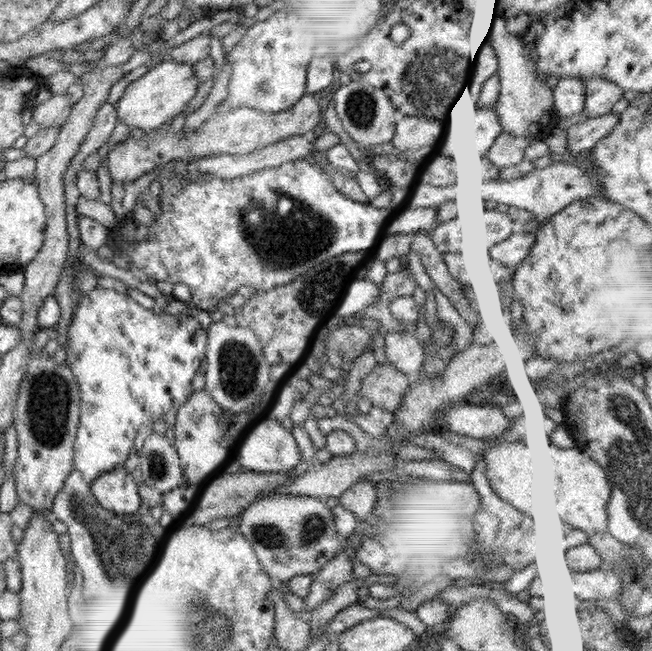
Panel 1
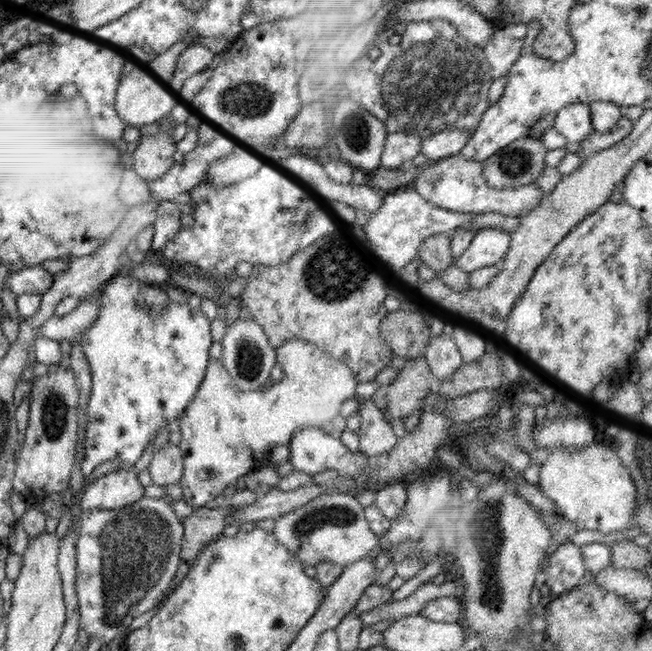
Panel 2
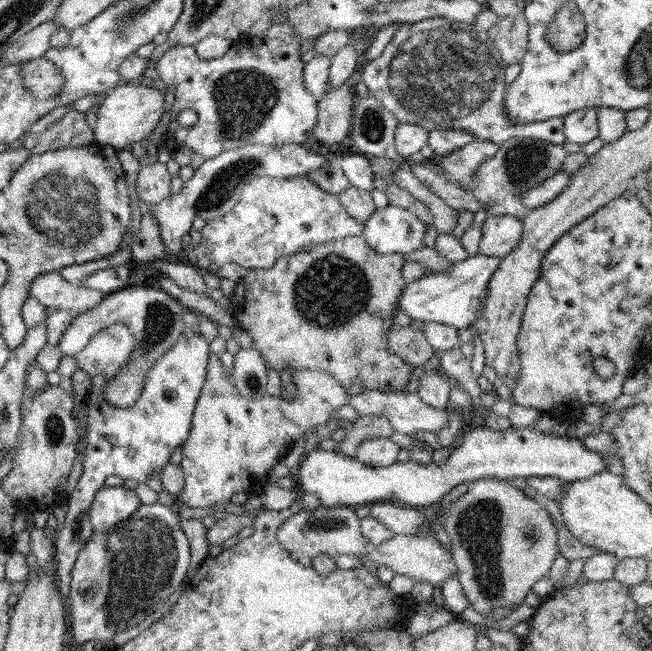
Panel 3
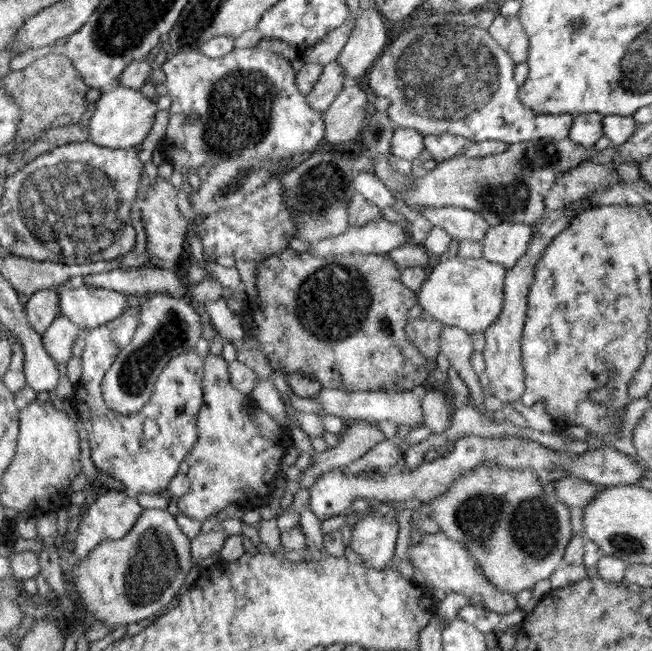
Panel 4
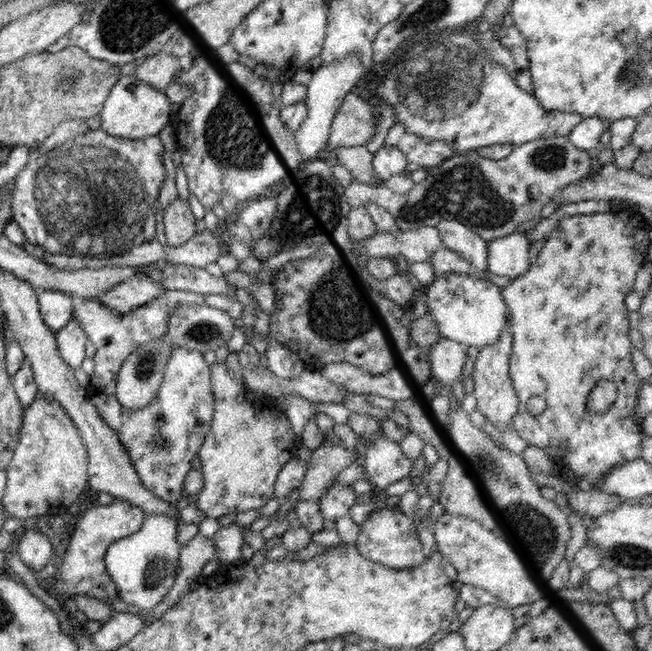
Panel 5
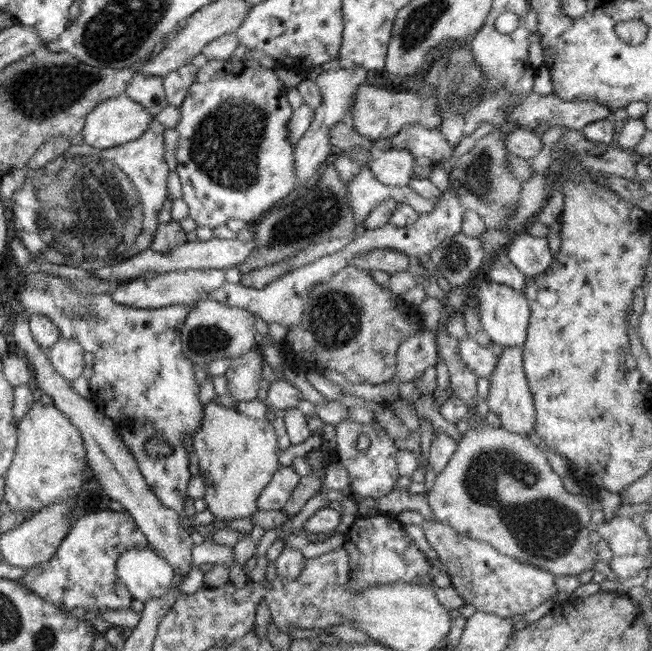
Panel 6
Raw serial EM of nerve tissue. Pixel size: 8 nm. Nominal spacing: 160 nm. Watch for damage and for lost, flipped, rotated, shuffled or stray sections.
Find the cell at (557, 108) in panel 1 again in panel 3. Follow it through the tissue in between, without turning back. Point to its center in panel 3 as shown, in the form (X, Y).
(581, 127)

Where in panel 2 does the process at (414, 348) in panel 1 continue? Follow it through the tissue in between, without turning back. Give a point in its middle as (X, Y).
(442, 354)

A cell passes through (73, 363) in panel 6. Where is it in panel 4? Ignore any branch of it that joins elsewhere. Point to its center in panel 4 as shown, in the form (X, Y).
(59, 339)

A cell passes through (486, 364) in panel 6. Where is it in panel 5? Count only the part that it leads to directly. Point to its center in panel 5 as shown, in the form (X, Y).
(448, 359)

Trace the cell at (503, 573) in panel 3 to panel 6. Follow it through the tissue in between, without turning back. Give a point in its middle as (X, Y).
(499, 489)

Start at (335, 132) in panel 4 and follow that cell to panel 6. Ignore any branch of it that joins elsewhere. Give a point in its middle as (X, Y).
(377, 114)

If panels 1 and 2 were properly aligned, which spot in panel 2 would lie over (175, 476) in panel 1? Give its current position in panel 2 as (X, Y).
(175, 460)

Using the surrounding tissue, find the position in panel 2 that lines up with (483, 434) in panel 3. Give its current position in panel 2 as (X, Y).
(494, 419)

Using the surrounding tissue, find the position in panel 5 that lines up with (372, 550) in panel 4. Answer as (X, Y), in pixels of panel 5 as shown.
(383, 543)

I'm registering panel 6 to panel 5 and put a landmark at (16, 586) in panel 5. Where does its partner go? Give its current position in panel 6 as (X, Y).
(13, 588)

